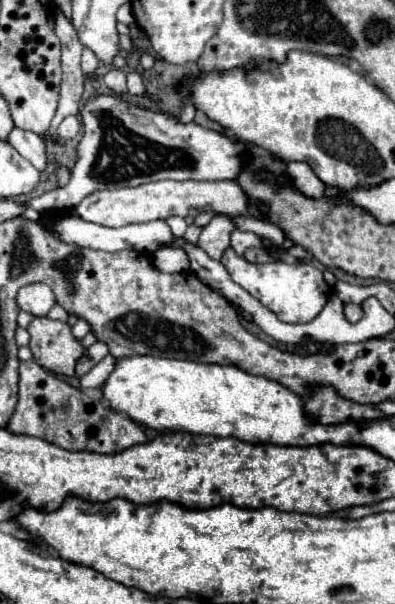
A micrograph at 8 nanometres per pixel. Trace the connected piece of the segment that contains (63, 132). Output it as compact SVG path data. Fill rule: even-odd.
M70 115L70 117L66 117L66 119L60 123L60 127L58 127L58 137L64 139L64 141L66 141L66 139L74 139L80 129L82 129L80 117L78 117L78 115Z

